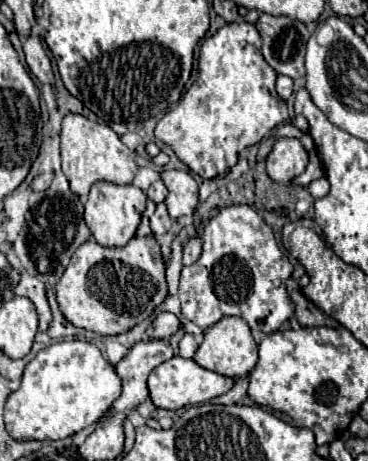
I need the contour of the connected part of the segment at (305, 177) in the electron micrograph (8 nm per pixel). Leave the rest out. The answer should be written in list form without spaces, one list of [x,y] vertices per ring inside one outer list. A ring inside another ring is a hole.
[[[302,133],[300,141],[302,141],[302,143],[306,145],[306,149],[308,149],[310,163],[308,163],[306,171],[304,171],[302,175],[298,175],[298,177],[292,181],[292,185],[302,185],[302,187],[308,187],[314,179],[320,179],[320,177],[324,175],[324,167],[322,167],[320,159],[318,159],[318,153],[316,153],[316,147],[314,147],[314,143],[312,143],[312,137],[310,137],[308,133]]]

